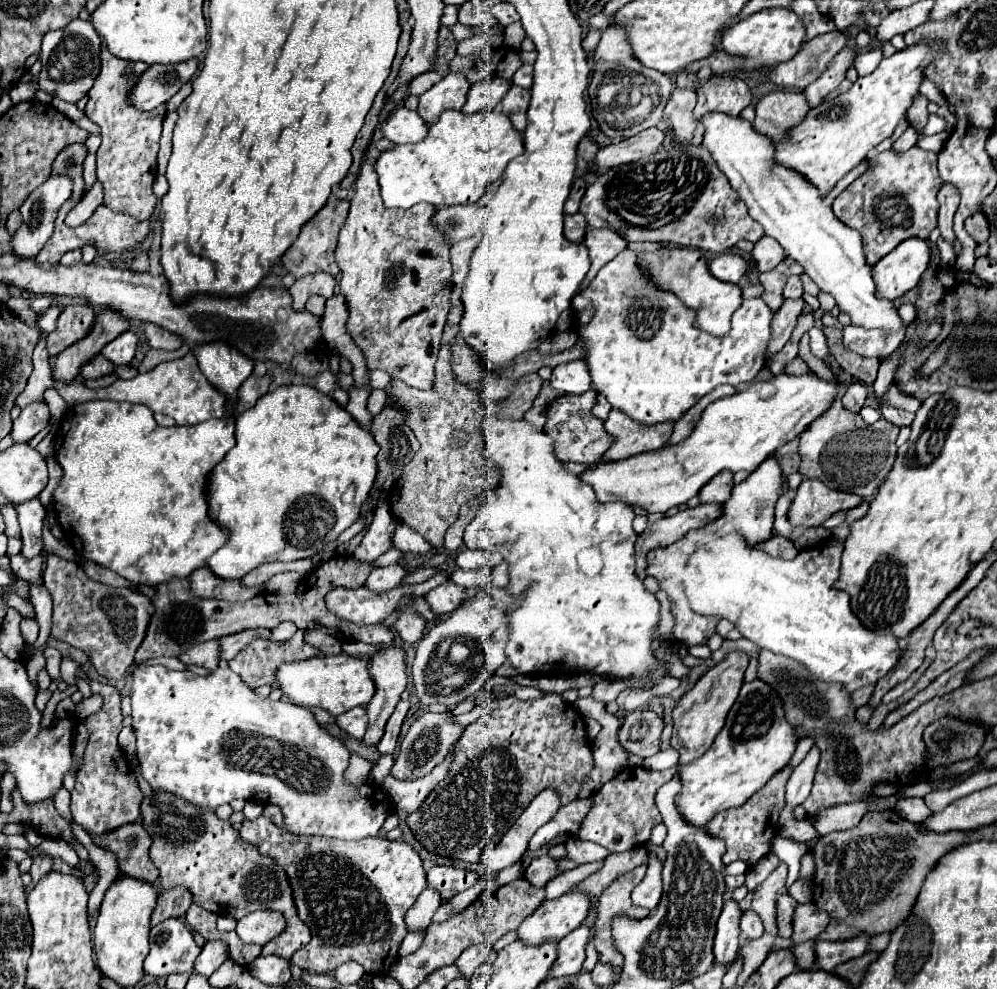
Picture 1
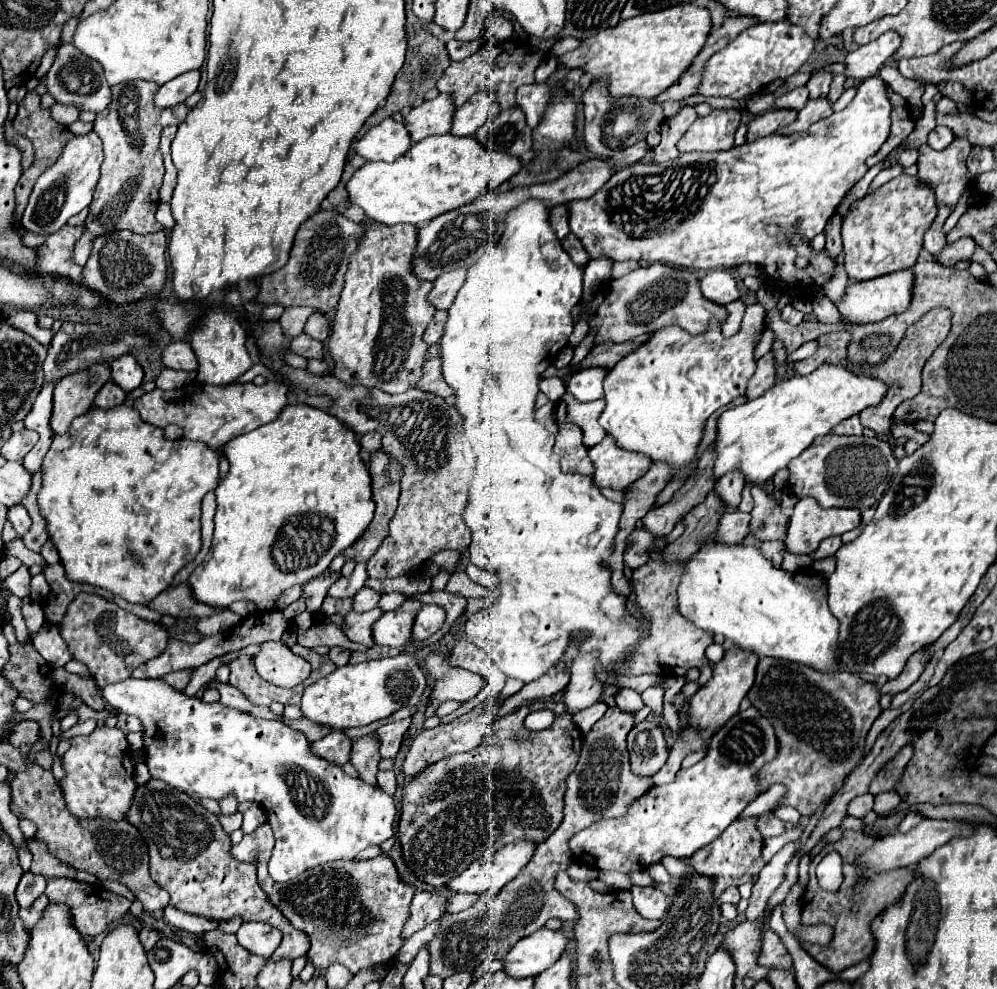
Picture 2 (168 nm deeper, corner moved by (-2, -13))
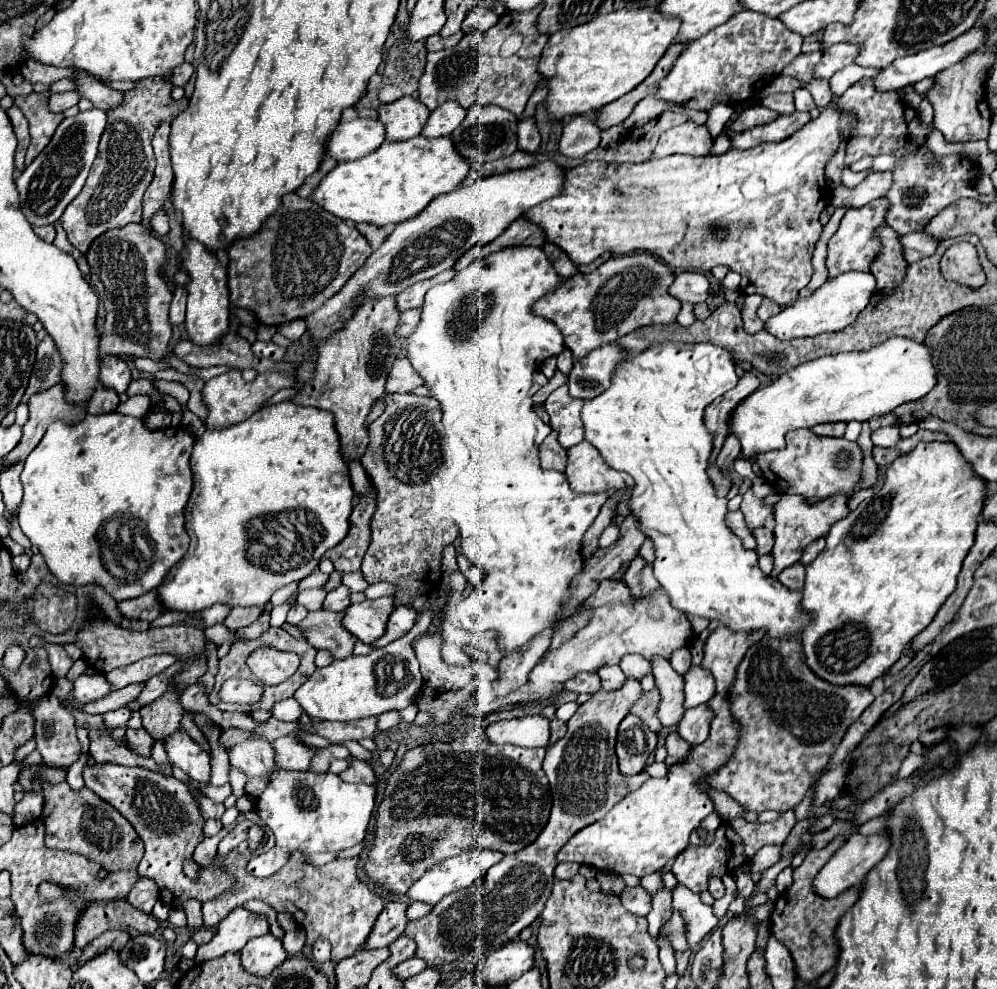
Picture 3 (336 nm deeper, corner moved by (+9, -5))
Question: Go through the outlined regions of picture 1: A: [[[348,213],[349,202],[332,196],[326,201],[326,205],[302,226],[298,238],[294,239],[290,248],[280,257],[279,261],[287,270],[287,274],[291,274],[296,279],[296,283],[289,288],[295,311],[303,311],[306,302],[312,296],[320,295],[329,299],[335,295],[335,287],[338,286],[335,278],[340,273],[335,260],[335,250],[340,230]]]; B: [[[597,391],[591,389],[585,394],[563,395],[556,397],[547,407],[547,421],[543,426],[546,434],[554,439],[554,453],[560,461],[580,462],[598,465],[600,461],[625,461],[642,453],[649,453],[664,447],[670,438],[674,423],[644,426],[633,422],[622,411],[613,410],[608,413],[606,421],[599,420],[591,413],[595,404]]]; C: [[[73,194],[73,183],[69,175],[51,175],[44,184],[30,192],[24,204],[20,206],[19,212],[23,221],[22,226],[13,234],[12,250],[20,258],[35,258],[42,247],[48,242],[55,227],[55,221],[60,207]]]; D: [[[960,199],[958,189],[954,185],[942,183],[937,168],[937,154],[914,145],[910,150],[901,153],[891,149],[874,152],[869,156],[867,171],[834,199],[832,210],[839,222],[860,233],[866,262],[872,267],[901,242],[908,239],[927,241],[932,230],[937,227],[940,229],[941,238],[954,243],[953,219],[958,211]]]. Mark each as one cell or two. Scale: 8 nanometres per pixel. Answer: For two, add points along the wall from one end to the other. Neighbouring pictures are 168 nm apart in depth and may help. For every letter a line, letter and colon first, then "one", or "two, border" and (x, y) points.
A: two, border (334, 278), (329, 273), (318, 270), (315, 273), (303, 275), (296, 279)
B: two, border (603, 421), (602, 429), (611, 440), (601, 456), (602, 460)
C: one
D: two, border (943, 183), (936, 195), (938, 202), (937, 226)

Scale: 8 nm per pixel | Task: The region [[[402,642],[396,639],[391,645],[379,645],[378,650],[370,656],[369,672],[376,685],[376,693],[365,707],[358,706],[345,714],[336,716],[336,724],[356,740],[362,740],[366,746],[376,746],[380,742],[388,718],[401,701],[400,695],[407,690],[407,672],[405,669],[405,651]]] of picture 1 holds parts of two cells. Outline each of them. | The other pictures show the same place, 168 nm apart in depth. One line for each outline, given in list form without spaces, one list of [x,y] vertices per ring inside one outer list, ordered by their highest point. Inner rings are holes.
[[[396,639],[391,645],[379,645],[379,649],[370,656],[369,672],[376,685],[376,693],[374,697],[370,699],[368,705],[365,706],[367,730],[366,733],[363,734],[362,742],[366,744],[366,746],[378,745],[378,742],[380,742],[384,734],[388,718],[390,718],[396,705],[401,701],[400,695],[404,690],[407,690],[406,684],[409,681],[407,679],[407,672],[405,672],[407,666],[405,665],[406,657],[403,645],[400,640]]]
[[[358,706],[353,710],[348,710],[345,714],[336,716],[336,724],[344,732],[356,740],[362,740],[363,734],[367,730],[367,715],[365,707]]]

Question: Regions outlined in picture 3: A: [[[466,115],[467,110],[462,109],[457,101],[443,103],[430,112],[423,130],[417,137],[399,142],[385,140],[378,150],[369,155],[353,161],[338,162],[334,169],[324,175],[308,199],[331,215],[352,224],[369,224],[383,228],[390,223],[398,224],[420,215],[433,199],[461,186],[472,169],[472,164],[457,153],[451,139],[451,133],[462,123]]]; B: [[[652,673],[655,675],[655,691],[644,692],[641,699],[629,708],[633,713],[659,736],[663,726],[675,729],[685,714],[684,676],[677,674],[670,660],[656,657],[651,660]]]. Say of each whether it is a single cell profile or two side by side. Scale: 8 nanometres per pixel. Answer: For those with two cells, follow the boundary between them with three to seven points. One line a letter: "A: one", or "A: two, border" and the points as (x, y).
A: two, border (420, 135), (424, 135), (427, 138), (450, 136)
B: two, border (656, 686), (659, 692), (657, 718), (664, 725)

